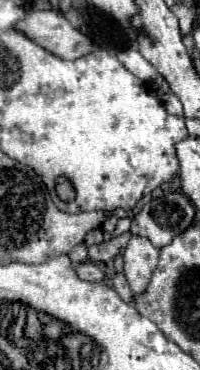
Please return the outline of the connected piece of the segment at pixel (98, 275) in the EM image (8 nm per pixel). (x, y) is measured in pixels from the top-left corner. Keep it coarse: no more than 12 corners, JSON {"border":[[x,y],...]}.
{"border":[[97,264],[77,266],[81,280],[101,282],[105,274]]}

